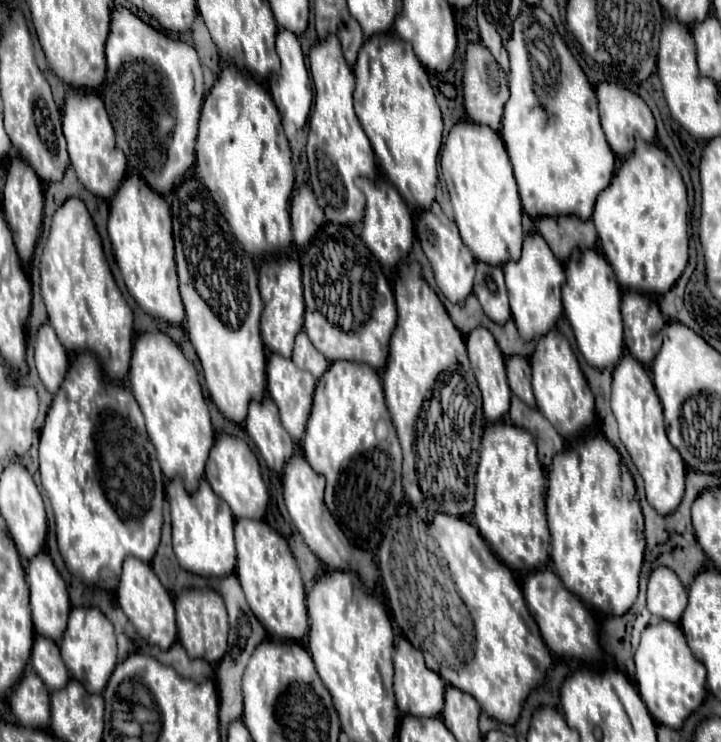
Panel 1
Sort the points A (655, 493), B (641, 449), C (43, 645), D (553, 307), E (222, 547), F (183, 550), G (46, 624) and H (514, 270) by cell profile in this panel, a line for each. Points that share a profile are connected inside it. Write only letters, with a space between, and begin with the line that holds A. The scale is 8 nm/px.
A B
C
D H
E F
G

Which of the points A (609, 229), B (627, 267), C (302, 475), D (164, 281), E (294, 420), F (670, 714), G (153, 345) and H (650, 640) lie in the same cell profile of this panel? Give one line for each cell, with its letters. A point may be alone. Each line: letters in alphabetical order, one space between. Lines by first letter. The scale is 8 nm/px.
A B
C
D
E
F H
G

